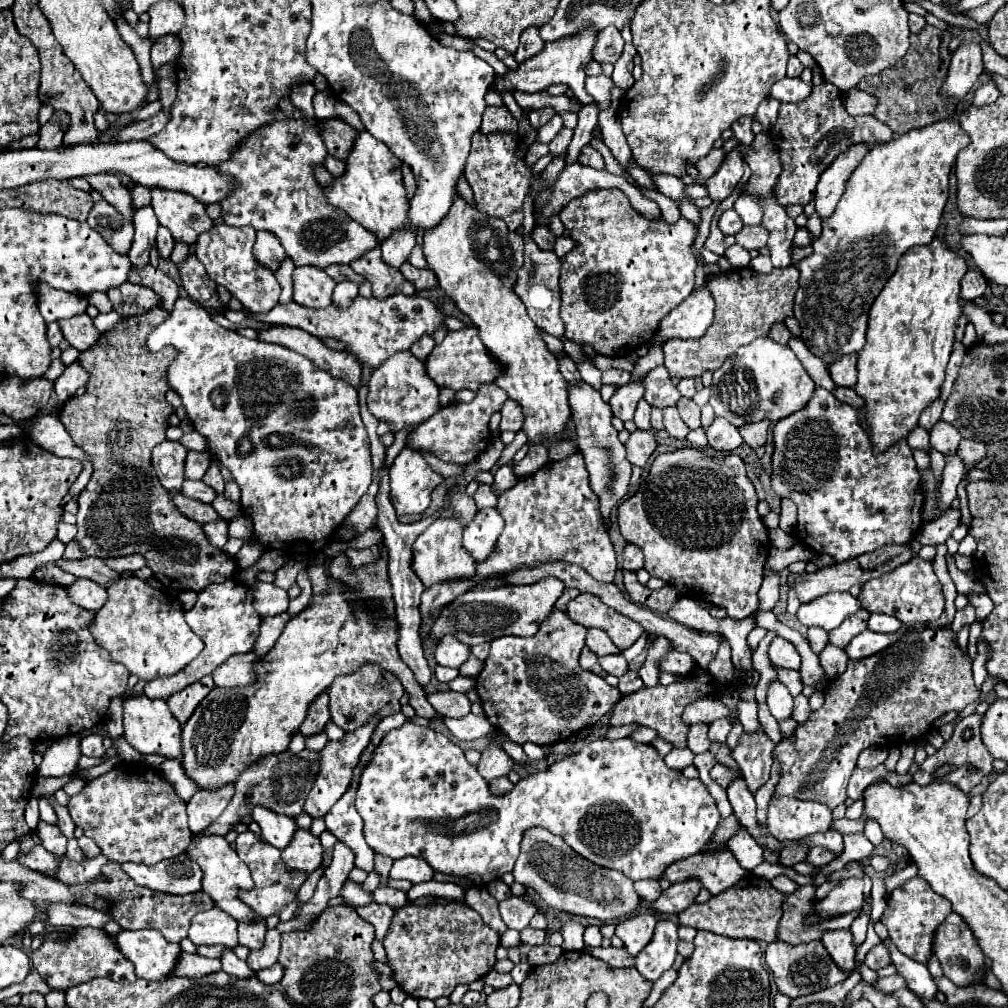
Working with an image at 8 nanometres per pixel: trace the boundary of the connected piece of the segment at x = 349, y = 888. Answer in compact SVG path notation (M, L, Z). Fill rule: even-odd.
M353 880L343 882L343 894L341 894L341 898L345 900L345 906L351 906L351 908L367 906L367 904L373 902L373 894L365 892L363 886L359 882L353 882Z

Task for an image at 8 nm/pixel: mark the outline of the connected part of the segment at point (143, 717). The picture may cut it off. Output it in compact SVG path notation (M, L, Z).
M147 696L127 698L123 702L123 738L139 752L139 754L159 754L163 758L181 758L181 724L171 714L165 700L151 700Z

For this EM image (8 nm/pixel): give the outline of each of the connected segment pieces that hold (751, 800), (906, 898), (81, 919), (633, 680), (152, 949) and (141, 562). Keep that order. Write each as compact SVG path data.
M741 774L739 778L735 778L735 782L731 782L731 786L727 788L727 796L729 796L729 802L733 806L733 812L735 816L739 818L739 822L747 828L747 832L759 842L759 844L765 844L769 846L771 850L777 850L779 852L779 840L775 840L769 832L761 830L757 826L757 820L755 820L755 796L747 790L747 784L743 782Z
M911 878L889 894L887 908L881 916L881 922L887 926L889 940L897 946L899 952L903 952L915 962L927 964L931 958L933 932L949 914L951 914L951 902L947 902L947 898L935 894L931 886L921 878Z
M51 904L47 908L47 920L53 926L67 926L67 928L79 928L79 926L91 926L91 928L105 928L107 922L113 918L109 914L103 914L91 906L75 906L75 904Z
M629 670L625 676L619 678L619 686L617 686L623 694L629 694L629 692L637 692L639 688L643 688L643 680L639 676L637 670Z
M123 930L115 942L133 962L137 978L149 982L167 980L181 958L181 946L167 942L157 930Z
M131 554L131 556L123 556L123 558L105 558L105 564L111 570L139 570L145 566L145 558L139 554Z

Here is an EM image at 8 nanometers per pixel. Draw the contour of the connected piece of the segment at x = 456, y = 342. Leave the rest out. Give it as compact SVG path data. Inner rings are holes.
M465 326L457 332L447 332L445 340L439 346L435 346L433 352L427 356L425 368L427 368L427 374L441 388L443 386L447 386L451 390L469 388L473 392L477 392L479 386L483 386L483 384L495 382L495 378L499 374L503 374L503 366L499 366L499 362L495 362L495 358L491 358L489 350L479 340L479 334L477 334L475 326Z

